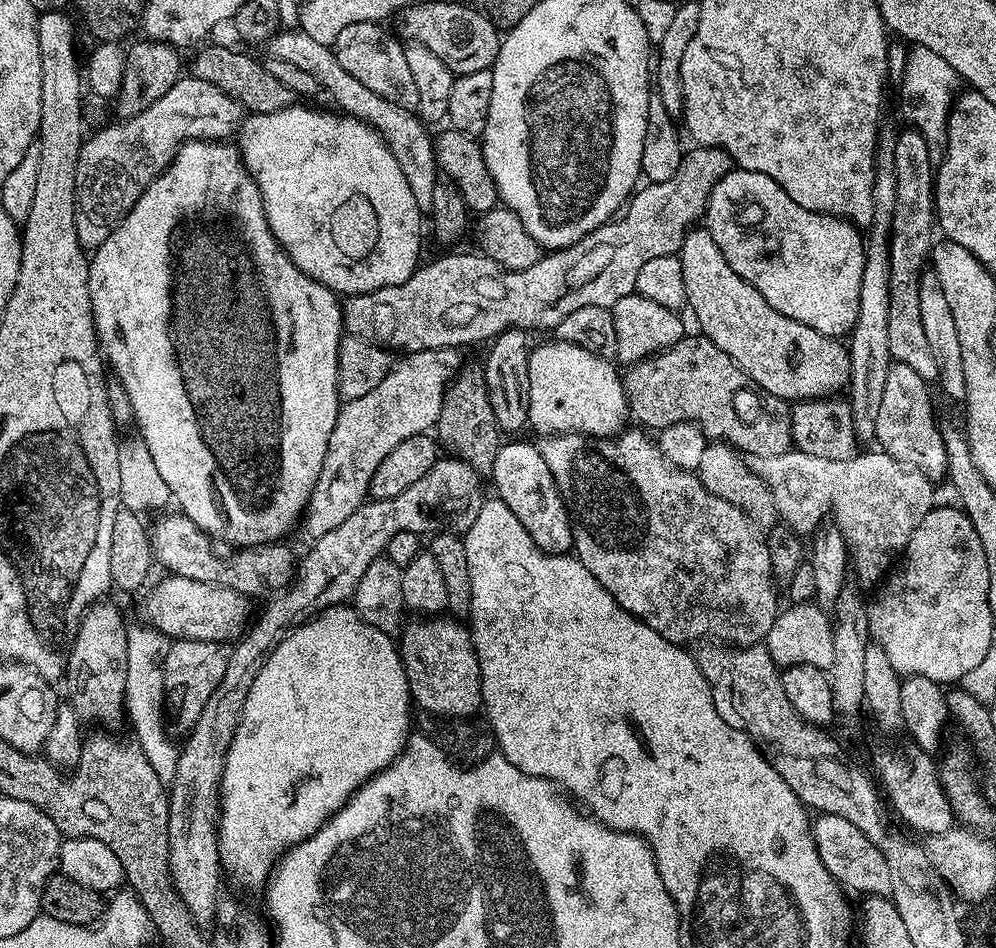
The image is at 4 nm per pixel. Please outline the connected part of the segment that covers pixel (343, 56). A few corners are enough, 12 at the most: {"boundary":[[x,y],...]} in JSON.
{"boundary":[[354,22],[334,51],[362,86],[416,110],[405,45]]}

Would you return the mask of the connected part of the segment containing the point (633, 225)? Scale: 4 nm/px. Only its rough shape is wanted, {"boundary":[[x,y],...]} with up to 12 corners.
{"boundary":[[692,146],[666,182],[526,270],[456,252],[349,296],[381,348],[555,330],[633,295],[733,171]]}

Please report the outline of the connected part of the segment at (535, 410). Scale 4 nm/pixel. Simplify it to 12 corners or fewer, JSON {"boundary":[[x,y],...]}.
{"boundary":[[555,338],[528,353],[528,424],[616,435],[617,365]]}

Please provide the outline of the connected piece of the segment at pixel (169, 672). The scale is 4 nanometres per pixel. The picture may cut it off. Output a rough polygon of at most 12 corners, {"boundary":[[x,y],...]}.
{"boundary":[[177,639],[164,659],[166,712],[191,732],[226,671],[218,641]]}

